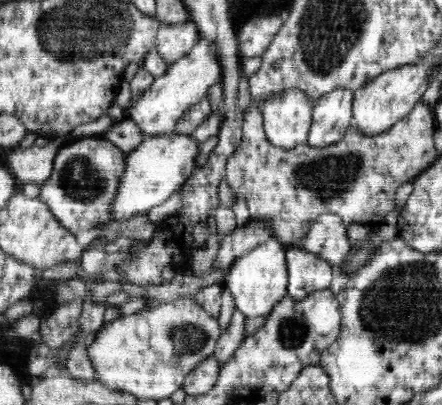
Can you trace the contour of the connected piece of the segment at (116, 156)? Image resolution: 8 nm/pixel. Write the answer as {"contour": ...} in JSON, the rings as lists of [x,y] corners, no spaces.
{"contour":[[[84,137],[57,151],[51,175],[42,183],[39,198],[72,235],[102,227],[110,221],[109,203],[124,169],[125,153],[101,137]]]}

